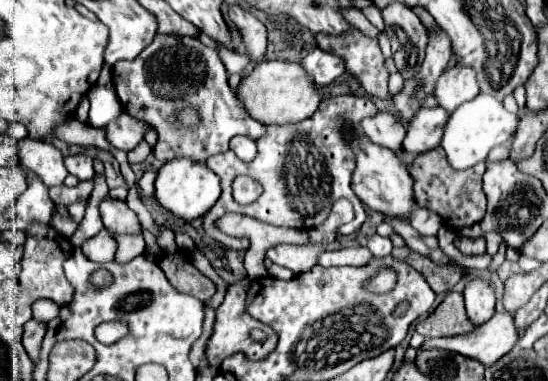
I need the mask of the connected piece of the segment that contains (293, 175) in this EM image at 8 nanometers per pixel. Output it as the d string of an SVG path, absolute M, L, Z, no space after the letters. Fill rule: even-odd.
M330 95L322 99L316 113L304 119L302 123L266 127L268 129L266 137L258 141L258 155L248 165L240 161L234 153L220 153L220 155L208 157L206 165L208 169L214 169L214 173L220 177L222 195L218 203L208 211L208 215L204 215L204 221L202 221L204 233L228 249L246 251L250 247L250 241L234 239L234 237L220 233L214 227L214 221L218 217L222 217L224 213L242 213L242 215L250 215L250 217L256 217L260 221L266 221L278 227L314 229L326 221L332 203L340 197L348 199L356 211L354 221L344 227L344 233L356 233L360 225L366 221L366 213L364 213L362 201L350 189L350 177L352 177L356 163L354 163L354 153L346 139L344 125L350 123L354 127L360 127L360 121L364 117L376 115L376 111L378 109L370 97L360 97L360 95L332 97ZM238 175L248 175L262 185L262 195L254 203L240 205L232 199L232 181Z

